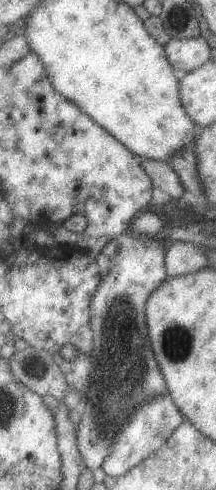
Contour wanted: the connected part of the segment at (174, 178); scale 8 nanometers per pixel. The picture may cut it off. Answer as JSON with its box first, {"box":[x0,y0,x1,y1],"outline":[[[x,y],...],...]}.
{"box":[142,158,187,200],"outline":[[[142,158],[143,166],[147,173],[154,179],[156,188],[161,188],[168,193],[172,199],[180,200],[187,191],[187,186],[183,183],[179,172],[170,164],[151,158]]]}

